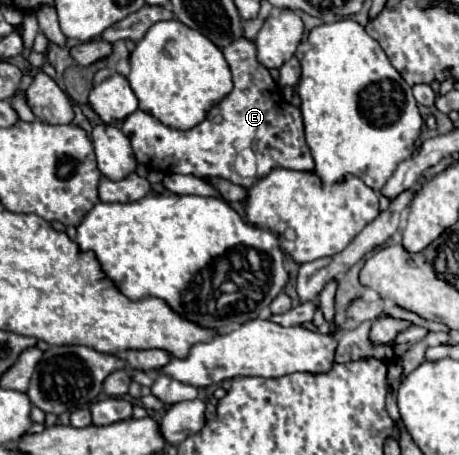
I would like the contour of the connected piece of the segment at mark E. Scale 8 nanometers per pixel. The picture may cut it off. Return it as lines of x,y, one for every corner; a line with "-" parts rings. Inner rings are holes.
240,38
222,48
222,52
232,70
234,90
208,112
204,122
190,130
174,130
142,110
136,110
124,120
122,132
130,138
136,160
146,168
164,174
224,178
246,188
268,176
274,168
312,172
314,158
304,138
302,114
296,106
282,98
282,92
272,80
268,68
256,60
256,46
246,38
-
214,116
222,116
222,122
214,122
-
242,148
252,148
254,152

